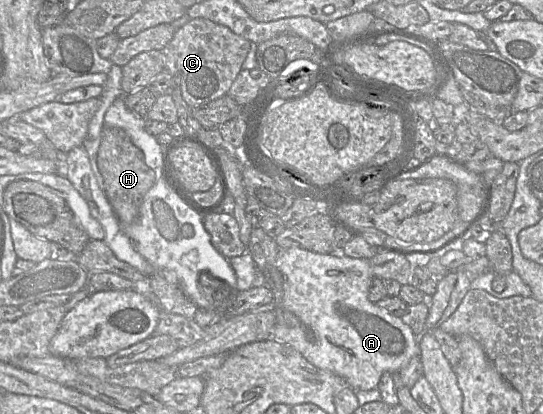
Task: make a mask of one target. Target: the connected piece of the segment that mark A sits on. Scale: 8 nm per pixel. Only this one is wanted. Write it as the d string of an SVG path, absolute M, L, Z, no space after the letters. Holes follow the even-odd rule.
M290 247L287 249L280 249L276 258L276 267L281 271L284 276L283 285L283 307L292 312L301 321L300 326L287 326L286 324L278 323L274 326L273 339L276 339L282 343L288 344L295 348L308 362L313 364L319 369L330 371L340 377L342 377L347 385L357 390L368 391L378 387L378 383L383 373L396 373L401 368L405 367L410 360L417 355L420 355L420 347L418 344L418 337L413 333L412 329L405 324L400 317L392 315L388 310L377 306L371 302L368 298L368 289L370 280L373 278L370 260L359 259L344 256L339 252L332 252L328 254L315 253L306 249L298 247ZM307 329L310 330L314 337L313 341L308 340Z

